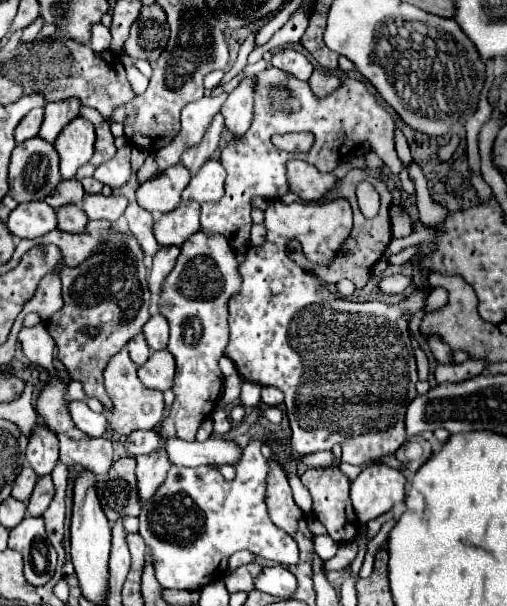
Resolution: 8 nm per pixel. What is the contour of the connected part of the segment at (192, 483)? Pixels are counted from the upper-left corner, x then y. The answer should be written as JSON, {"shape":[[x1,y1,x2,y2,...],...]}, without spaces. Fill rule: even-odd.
{"shape":[[259,440,249,442,235,470,235,480,227,482,213,466,171,466,163,486,143,504,139,534,155,558,155,576,161,586,199,590,221,576,221,562,223,574,227,572,227,560,237,550,249,550,283,566,299,562,297,542,277,528,267,514,265,486,269,462,261,454]]}

